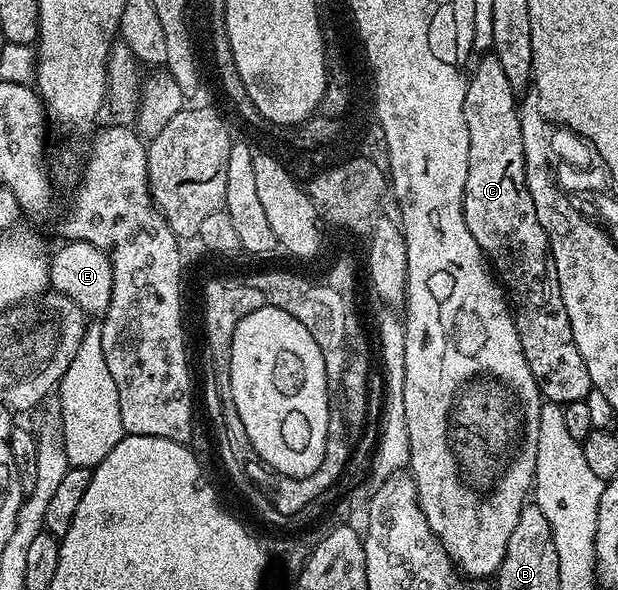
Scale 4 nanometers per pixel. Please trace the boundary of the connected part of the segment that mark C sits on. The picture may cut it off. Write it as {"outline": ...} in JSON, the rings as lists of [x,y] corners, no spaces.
{"outline":[[[491,52],[480,55],[468,75],[467,96],[463,104],[463,116],[467,120],[469,133],[469,159],[467,160],[467,184],[463,212],[475,244],[484,252],[486,259],[503,283],[511,303],[513,319],[519,332],[519,344],[523,344],[523,354],[531,372],[541,389],[542,399],[549,404],[566,404],[583,401],[593,389],[591,376],[587,376],[587,364],[575,348],[575,336],[571,332],[571,320],[567,320],[567,308],[559,292],[559,276],[555,268],[553,253],[549,247],[547,232],[535,216],[535,204],[531,192],[527,192],[525,169],[523,168],[523,136],[519,132],[519,98],[513,93],[511,80],[507,80],[499,60]]]}

